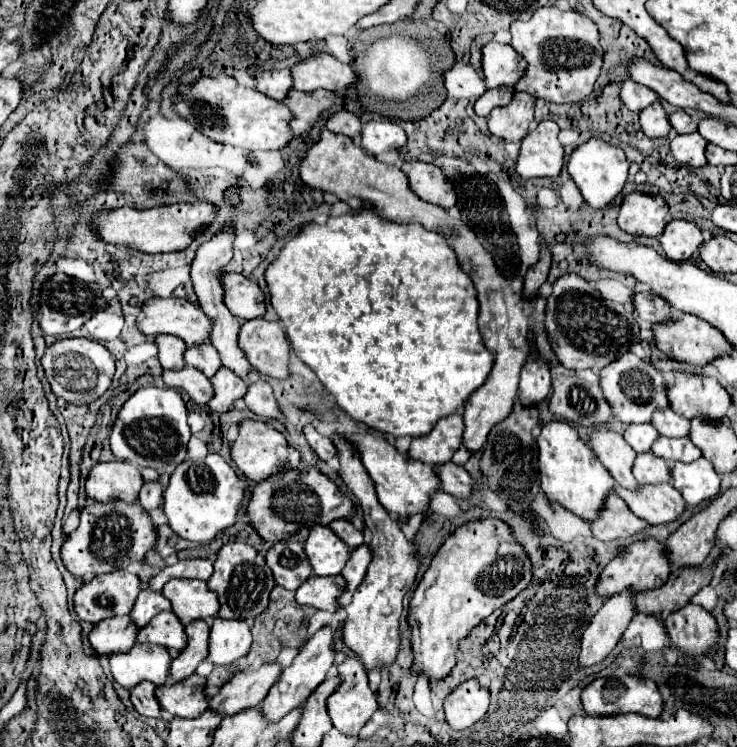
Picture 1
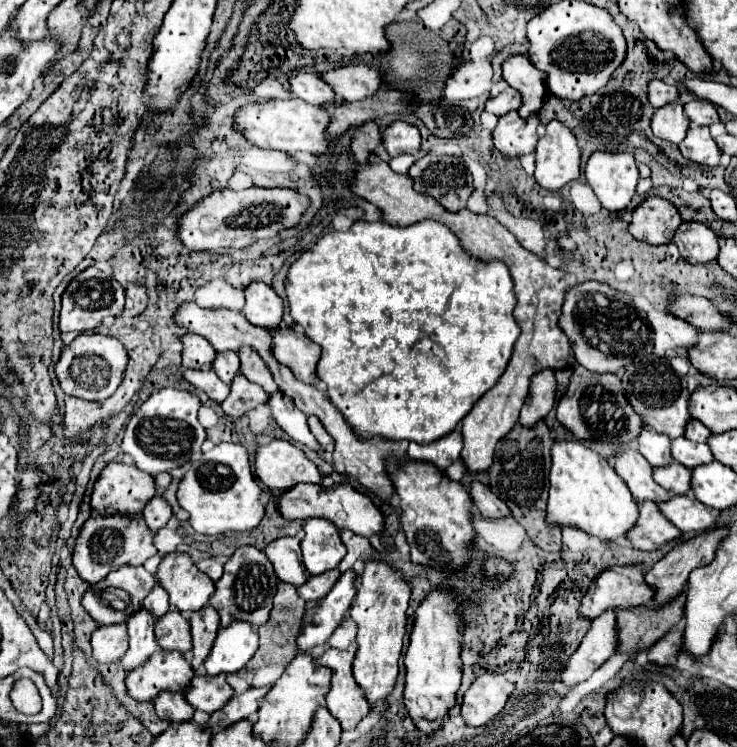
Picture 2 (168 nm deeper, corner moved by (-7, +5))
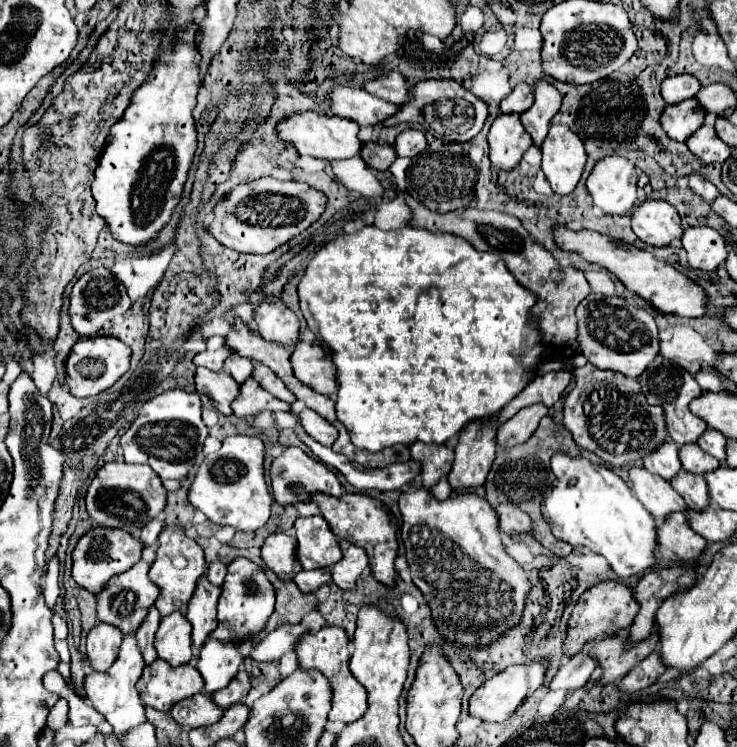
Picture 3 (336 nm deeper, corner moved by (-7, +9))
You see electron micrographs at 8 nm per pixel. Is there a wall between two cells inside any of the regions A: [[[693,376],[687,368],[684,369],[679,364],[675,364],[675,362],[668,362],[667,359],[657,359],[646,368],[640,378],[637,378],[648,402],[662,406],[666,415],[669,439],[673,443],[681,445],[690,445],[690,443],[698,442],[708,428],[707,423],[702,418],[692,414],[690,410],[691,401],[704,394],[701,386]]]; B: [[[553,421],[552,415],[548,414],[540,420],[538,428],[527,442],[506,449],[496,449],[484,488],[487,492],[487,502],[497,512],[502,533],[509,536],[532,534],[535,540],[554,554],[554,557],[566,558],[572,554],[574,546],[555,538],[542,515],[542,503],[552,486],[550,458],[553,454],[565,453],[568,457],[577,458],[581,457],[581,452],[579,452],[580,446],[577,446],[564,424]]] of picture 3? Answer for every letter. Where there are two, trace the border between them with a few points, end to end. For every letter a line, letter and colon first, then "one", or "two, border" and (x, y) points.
A: one
B: two, border (494, 509), (499, 504), (511, 504), (519, 507), (530, 517), (532, 533)

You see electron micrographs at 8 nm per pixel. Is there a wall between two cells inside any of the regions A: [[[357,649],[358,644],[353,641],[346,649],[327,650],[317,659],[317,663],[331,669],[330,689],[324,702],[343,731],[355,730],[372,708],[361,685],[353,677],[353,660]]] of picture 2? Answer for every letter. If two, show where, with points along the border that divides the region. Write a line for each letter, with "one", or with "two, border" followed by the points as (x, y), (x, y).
A: one

